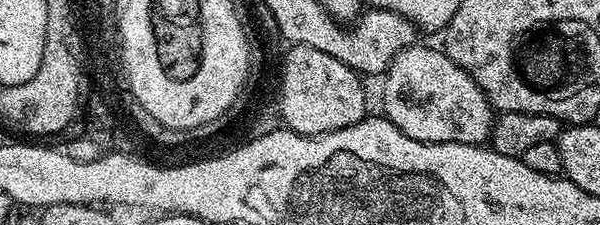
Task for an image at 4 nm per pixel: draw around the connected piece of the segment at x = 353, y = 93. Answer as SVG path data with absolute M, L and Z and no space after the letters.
M294 45L288 50L279 88L281 118L286 128L315 136L349 127L368 116L367 93L354 69L317 48Z

